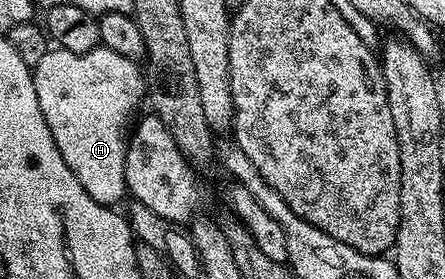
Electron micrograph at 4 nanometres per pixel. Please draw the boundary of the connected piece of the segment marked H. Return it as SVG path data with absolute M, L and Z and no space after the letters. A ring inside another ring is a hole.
M52 48L46 56L42 56L42 60L38 60L32 71L32 79L34 92L38 92L42 116L46 116L46 124L50 124L50 136L54 136L58 152L62 152L62 160L66 160L66 168L74 172L78 184L86 188L86 192L95 202L111 207L120 204L116 202L122 201L128 194L124 171L128 135L137 117L136 109L139 108L140 101L143 98L145 101L146 98L146 78L141 67L126 56L118 56L118 52L110 52L103 48L85 54Z

